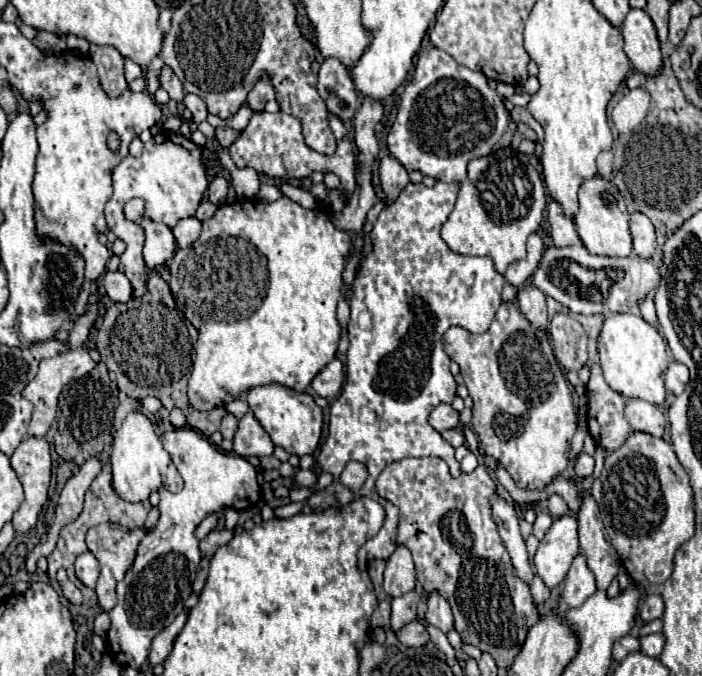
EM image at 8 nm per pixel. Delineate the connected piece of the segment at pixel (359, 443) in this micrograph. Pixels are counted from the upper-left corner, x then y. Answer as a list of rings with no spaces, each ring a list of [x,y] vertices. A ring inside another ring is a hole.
[[[438,181],[434,187],[426,187],[424,183],[408,183],[398,199],[388,205],[380,217],[376,219],[370,239],[372,253],[362,261],[360,275],[354,281],[354,295],[350,299],[350,349],[346,355],[346,381],[342,393],[330,405],[328,427],[330,433],[320,447],[316,463],[320,469],[328,471],[334,481],[330,491],[340,505],[348,505],[358,497],[370,497],[378,501],[386,509],[386,521],[376,537],[368,539],[360,549],[360,569],[366,569],[366,563],[372,559],[388,559],[396,549],[396,533],[398,533],[398,507],[388,503],[376,493],[374,481],[378,473],[392,461],[406,457],[440,457],[448,463],[450,475],[458,477],[460,463],[454,457],[454,447],[442,439],[442,435],[428,423],[428,415],[440,403],[452,403],[456,397],[456,381],[450,373],[450,357],[444,353],[442,335],[448,327],[460,325],[470,333],[484,333],[500,303],[502,303],[502,287],[506,283],[504,275],[494,269],[492,259],[488,257],[472,257],[454,253],[440,237],[440,227],[452,213],[456,203],[458,183],[442,183]],[[364,313],[370,315],[370,325],[362,323]],[[348,461],[364,463],[368,469],[368,479],[358,493],[352,493],[340,483],[340,473]]]

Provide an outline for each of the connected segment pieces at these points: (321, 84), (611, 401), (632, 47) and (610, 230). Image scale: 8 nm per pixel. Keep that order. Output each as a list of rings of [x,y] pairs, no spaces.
[[[324,59],[318,71],[318,93],[324,99],[330,113],[342,121],[354,117],[358,107],[358,93],[352,85],[348,69],[338,59]]]
[[[600,365],[590,367],[590,373],[592,375],[586,385],[588,429],[600,447],[614,451],[626,441],[630,433],[630,425],[624,417],[626,401],[604,381]]]
[[[630,9],[622,23],[624,51],[636,71],[644,75],[658,75],[662,69],[660,41],[652,19],[642,9]]]
[[[594,175],[592,179],[584,179],[578,191],[578,201],[580,201],[580,209],[574,215],[574,225],[584,247],[594,255],[628,257],[632,253],[632,235],[628,227],[630,213],[616,185],[600,175]]]

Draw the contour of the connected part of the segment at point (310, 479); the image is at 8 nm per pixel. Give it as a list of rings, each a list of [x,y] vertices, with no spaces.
[[[298,469],[296,481],[298,481],[302,487],[312,487],[312,485],[316,485],[318,477],[316,477],[316,473],[310,471],[310,469],[306,469],[306,471],[304,471],[304,469]]]

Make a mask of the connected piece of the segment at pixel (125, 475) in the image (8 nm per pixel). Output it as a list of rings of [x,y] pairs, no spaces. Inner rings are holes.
[[[138,411],[128,413],[128,417],[122,421],[122,427],[118,429],[114,443],[112,443],[112,453],[110,453],[110,463],[112,463],[112,487],[114,491],[128,503],[138,503],[150,497],[152,491],[158,491],[162,485],[166,485],[170,492],[176,493],[183,488],[183,480],[180,477],[168,451],[162,447],[160,437],[154,431],[154,425],[150,419]]]

